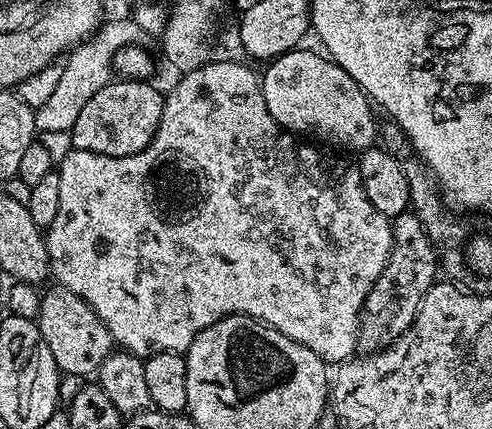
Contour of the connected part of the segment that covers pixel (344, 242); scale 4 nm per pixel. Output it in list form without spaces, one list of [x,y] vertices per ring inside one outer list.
[[[211,59],[201,68],[184,73],[177,88],[168,89],[163,118],[159,118],[159,130],[155,130],[155,138],[151,138],[142,152],[130,156],[104,156],[73,148],[62,160],[60,157],[59,214],[55,214],[55,222],[44,229],[49,271],[56,283],[71,290],[71,294],[79,294],[79,298],[99,314],[118,349],[142,358],[160,352],[183,354],[191,342],[195,342],[195,334],[207,330],[207,326],[219,322],[219,318],[238,315],[254,316],[279,330],[279,334],[287,334],[287,338],[307,346],[307,350],[315,350],[321,360],[337,366],[358,351],[361,311],[375,278],[379,278],[383,266],[387,266],[393,245],[393,226],[390,217],[379,214],[379,210],[371,206],[356,167],[349,165],[348,168],[343,161],[324,156],[320,147],[277,125],[267,110],[267,102],[263,102],[261,76],[241,63],[240,59]]]

